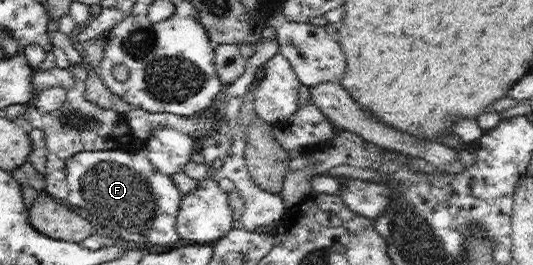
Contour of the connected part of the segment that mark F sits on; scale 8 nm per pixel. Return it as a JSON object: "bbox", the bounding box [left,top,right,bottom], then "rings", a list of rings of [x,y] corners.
{"bbox":[66,150,183,248],"rings":[[[107,150],[107,151],[81,151],[72,155],[66,163],[66,181],[67,187],[69,187],[69,196],[67,201],[75,207],[85,209],[89,214],[93,215],[97,221],[97,227],[107,227],[113,236],[125,246],[131,245],[135,248],[147,247],[167,247],[183,244],[183,240],[179,237],[179,232],[176,228],[177,212],[179,212],[179,206],[181,206],[181,200],[183,195],[179,192],[179,189],[173,183],[169,174],[161,173],[154,165],[149,161],[149,158],[145,156],[144,152],[132,151],[132,150]]]}

